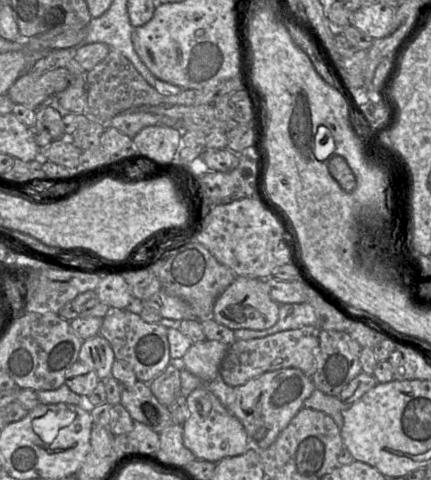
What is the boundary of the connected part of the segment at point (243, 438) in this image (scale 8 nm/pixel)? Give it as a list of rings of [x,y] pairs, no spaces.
[[[203,387],[195,389],[187,396],[187,405],[189,417],[182,424],[183,444],[197,460],[217,464],[226,457],[244,454],[251,447],[251,441],[242,423],[212,392]]]

